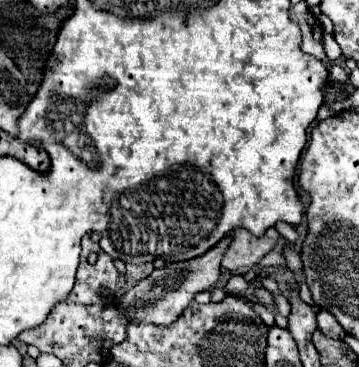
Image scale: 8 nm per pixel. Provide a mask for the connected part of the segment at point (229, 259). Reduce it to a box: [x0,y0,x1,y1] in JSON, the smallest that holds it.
[222,228,280,272]

